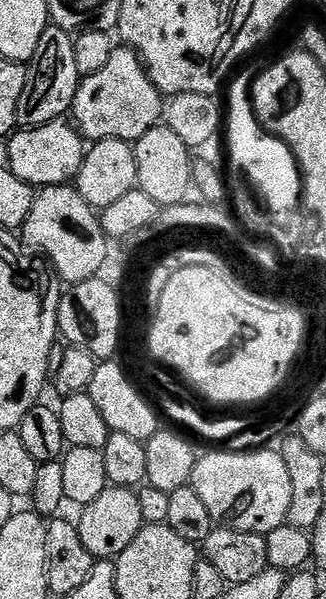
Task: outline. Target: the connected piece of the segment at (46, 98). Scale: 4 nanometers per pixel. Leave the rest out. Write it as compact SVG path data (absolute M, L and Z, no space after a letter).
M49 26L45 34L41 34L37 54L30 63L33 71L27 77L21 102L17 106L17 125L20 129L40 128L43 124L64 119L71 112L71 103L75 101L81 79L73 54L74 45L72 33L66 32L63 28Z

